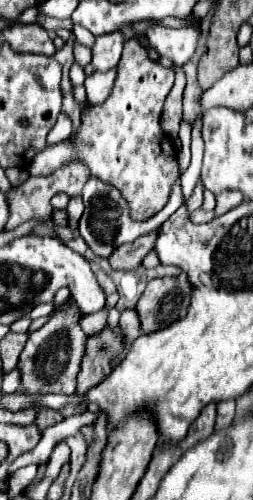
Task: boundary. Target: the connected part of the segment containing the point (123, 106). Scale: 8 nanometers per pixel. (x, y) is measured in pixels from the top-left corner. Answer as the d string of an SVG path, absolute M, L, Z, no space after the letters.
M136 42L124 44L118 76L108 100L92 106L82 114L82 126L74 140L48 146L36 154L26 172L30 176L46 176L66 162L84 162L94 176L116 186L128 200L134 220L148 220L160 212L170 196L170 188L178 178L178 162L172 140L160 128L162 106L172 90L174 72L148 58L148 52Z

